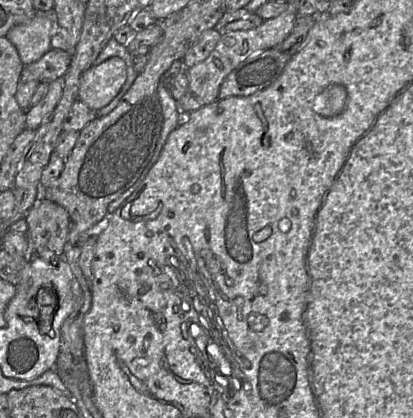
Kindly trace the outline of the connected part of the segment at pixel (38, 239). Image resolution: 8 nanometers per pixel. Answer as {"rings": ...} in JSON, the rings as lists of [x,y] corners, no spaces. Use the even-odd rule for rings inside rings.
{"rings":[[[39,199],[24,220],[28,225],[29,261],[38,258],[55,262],[53,260],[64,257],[63,250],[71,227],[71,219],[65,208]]]}

